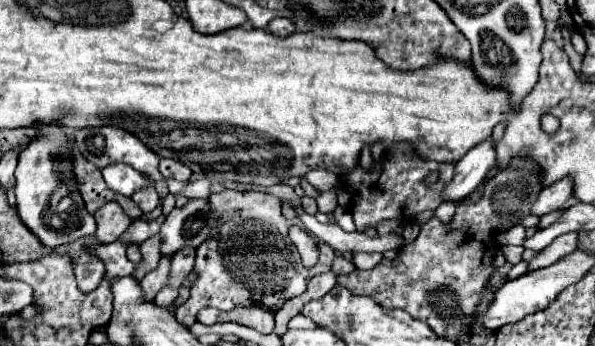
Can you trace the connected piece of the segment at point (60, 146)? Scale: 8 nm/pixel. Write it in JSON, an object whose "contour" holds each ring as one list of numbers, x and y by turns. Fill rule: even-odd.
{"contour":[[48,125,48,127,38,127,40,137,34,139,22,153,18,159,18,167,16,167,16,201,18,201,18,217,22,219,22,223,40,239,42,245,54,249,66,243,74,243,76,239,82,239,86,235,94,235,96,233,96,221,94,217,86,211,84,201,76,189,76,181,72,175,72,159,68,157,68,149,70,149,70,139,64,135,64,129,58,129,56,125],[60,185,68,187,68,197,74,199,76,203,76,215,60,215,56,219,44,215,44,211,50,205,50,197,56,193,56,189]]}

